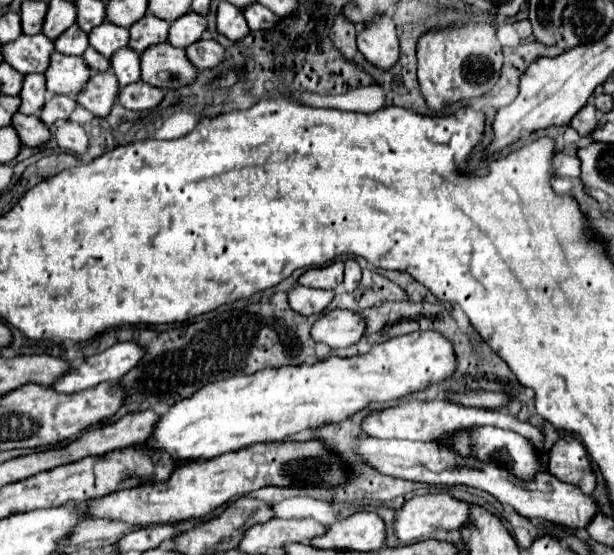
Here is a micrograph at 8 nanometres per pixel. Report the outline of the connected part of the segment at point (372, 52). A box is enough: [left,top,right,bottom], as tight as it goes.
[357,16,399,68]

